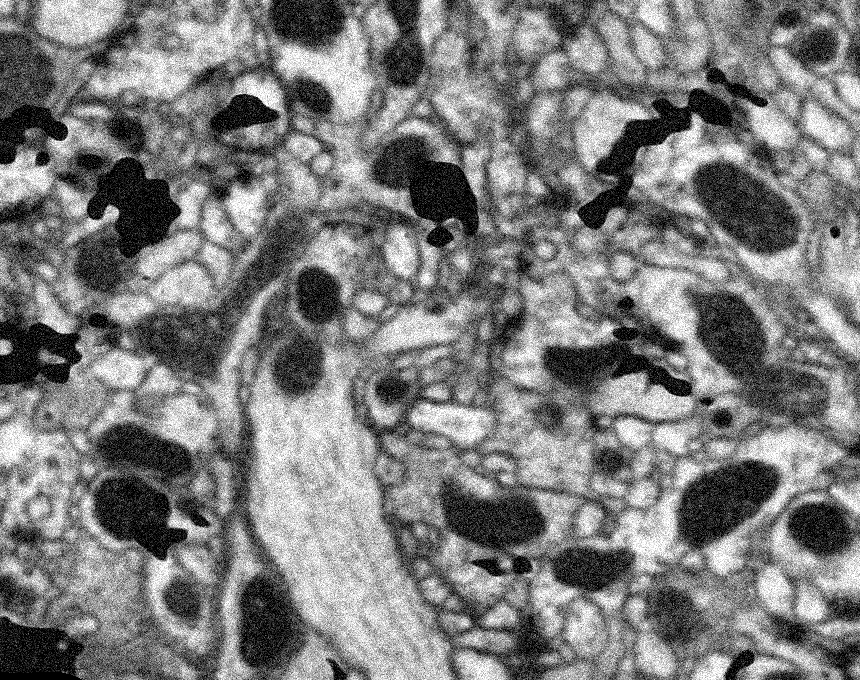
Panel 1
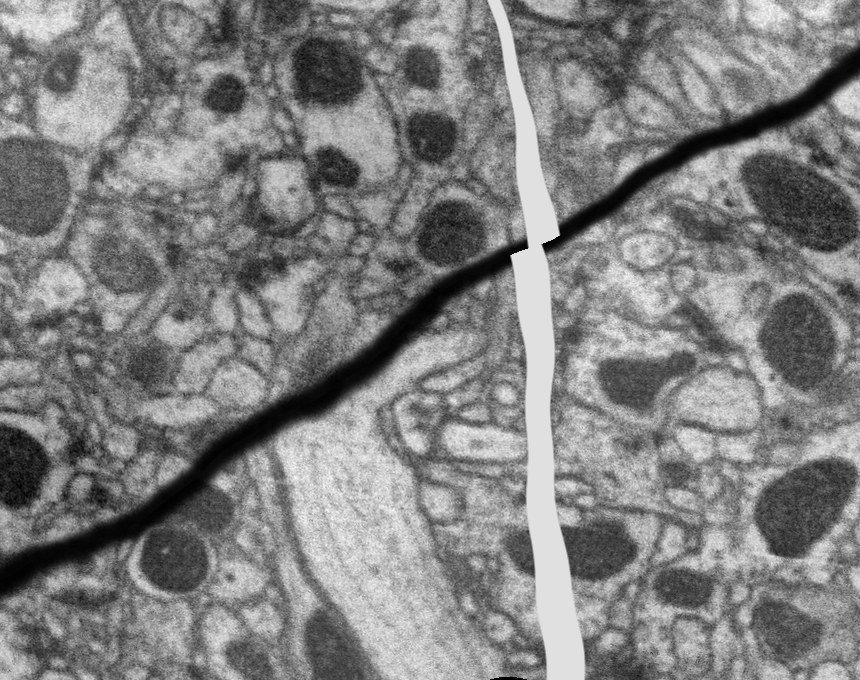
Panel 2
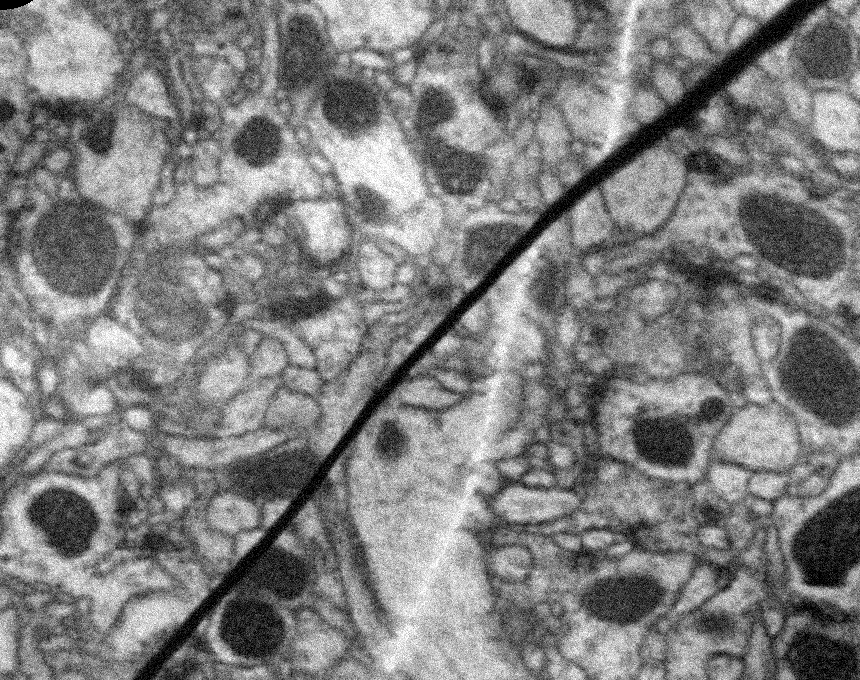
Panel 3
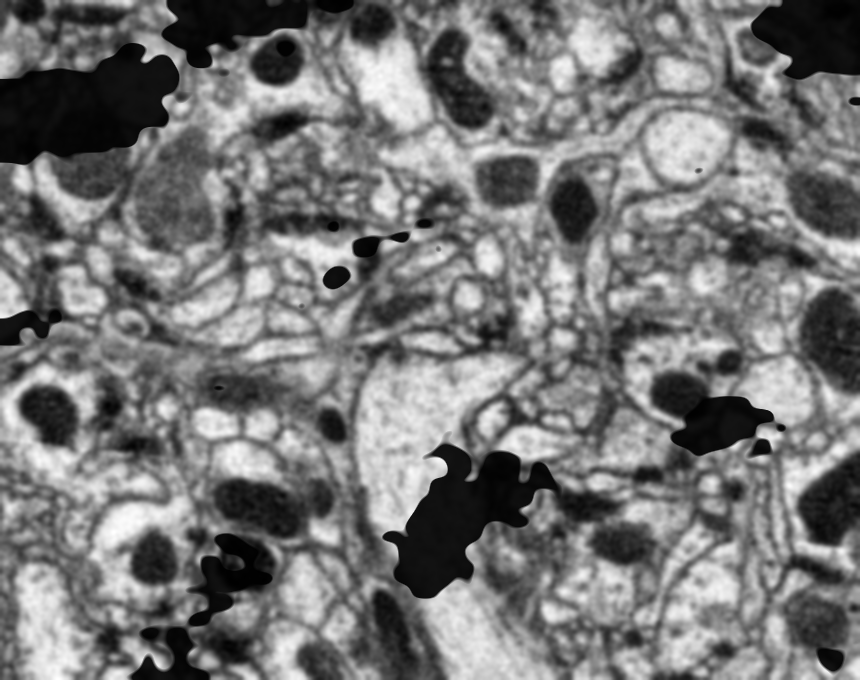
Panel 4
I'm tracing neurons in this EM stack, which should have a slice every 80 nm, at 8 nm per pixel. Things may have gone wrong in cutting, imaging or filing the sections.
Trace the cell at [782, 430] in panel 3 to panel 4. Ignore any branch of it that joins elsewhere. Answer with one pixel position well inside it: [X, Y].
[779, 391]

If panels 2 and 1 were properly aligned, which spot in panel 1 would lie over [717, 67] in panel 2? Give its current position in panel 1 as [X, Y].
[664, 24]

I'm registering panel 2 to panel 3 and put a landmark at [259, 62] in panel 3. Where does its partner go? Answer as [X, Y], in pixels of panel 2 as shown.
[233, 17]

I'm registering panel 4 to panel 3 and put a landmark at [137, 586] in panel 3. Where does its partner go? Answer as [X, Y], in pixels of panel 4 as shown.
[115, 486]

